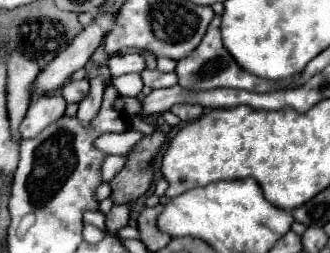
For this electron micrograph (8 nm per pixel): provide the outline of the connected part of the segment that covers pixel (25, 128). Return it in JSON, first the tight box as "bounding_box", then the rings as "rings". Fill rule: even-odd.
{"bounding_box":[20,93,66,139],"rings":[[[60,93],[42,95],[42,97],[34,99],[30,103],[30,107],[28,107],[26,117],[20,123],[20,135],[22,135],[22,139],[38,135],[50,123],[54,123],[56,119],[60,119],[64,115],[64,109],[66,109],[66,101],[64,101],[64,97]]]}

